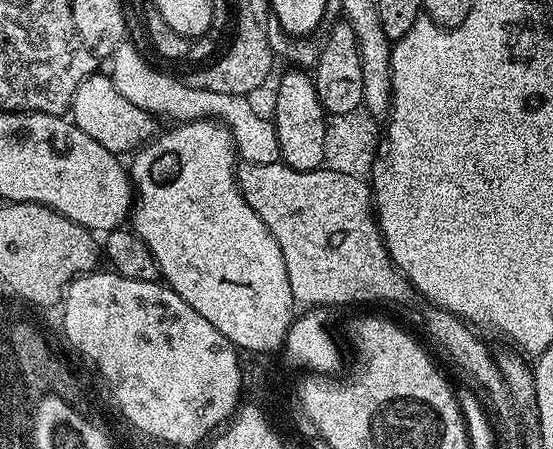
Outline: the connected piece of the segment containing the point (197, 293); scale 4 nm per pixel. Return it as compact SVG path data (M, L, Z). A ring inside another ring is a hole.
M191 120L188 124L177 123L169 128L172 128L169 132L161 131L131 157L133 160L132 164L130 163L130 183L134 189L134 203L130 213L130 227L144 239L146 246L150 246L160 267L163 283L173 288L186 302L190 302L190 306L194 306L194 310L198 310L198 314L202 314L202 318L206 318L210 326L217 328L230 343L236 345L237 349L275 353L275 348L280 350L285 347L288 328L291 327L294 319L290 278L286 274L286 262L282 258L282 250L278 250L278 242L274 242L274 234L266 230L266 222L262 222L262 218L258 218L258 214L250 210L250 202L242 198L240 185L236 179L238 153L230 130L226 125L214 120Z

